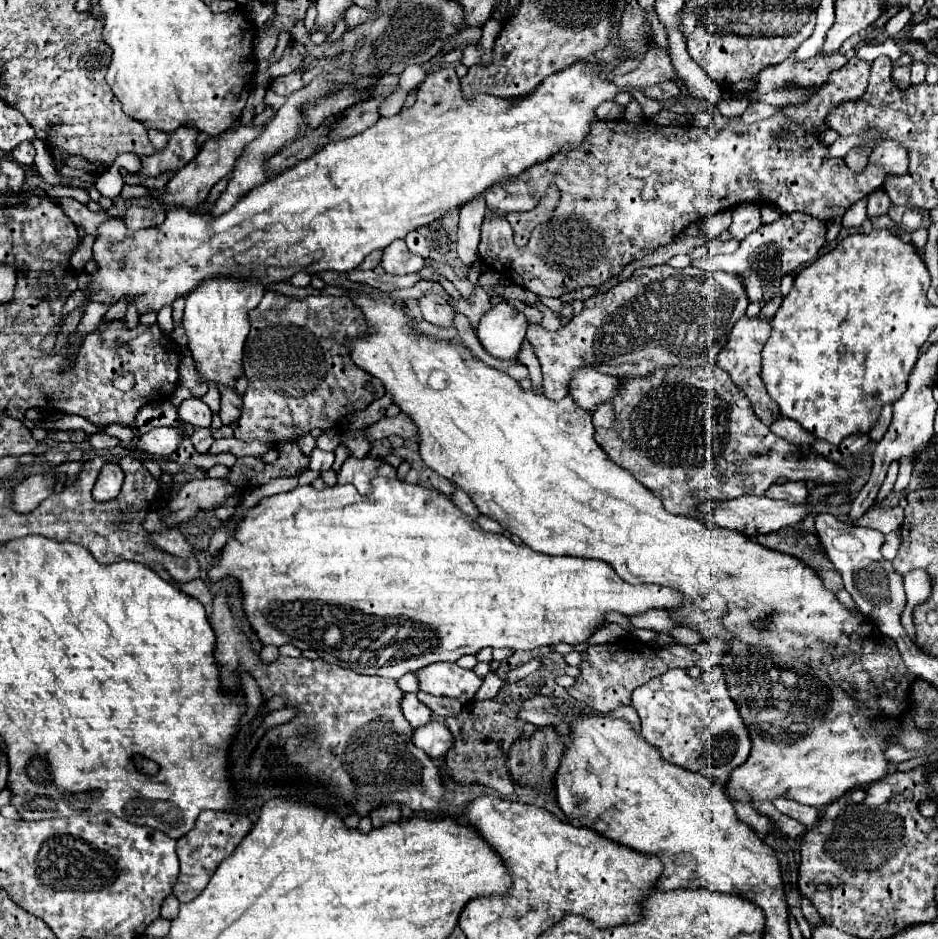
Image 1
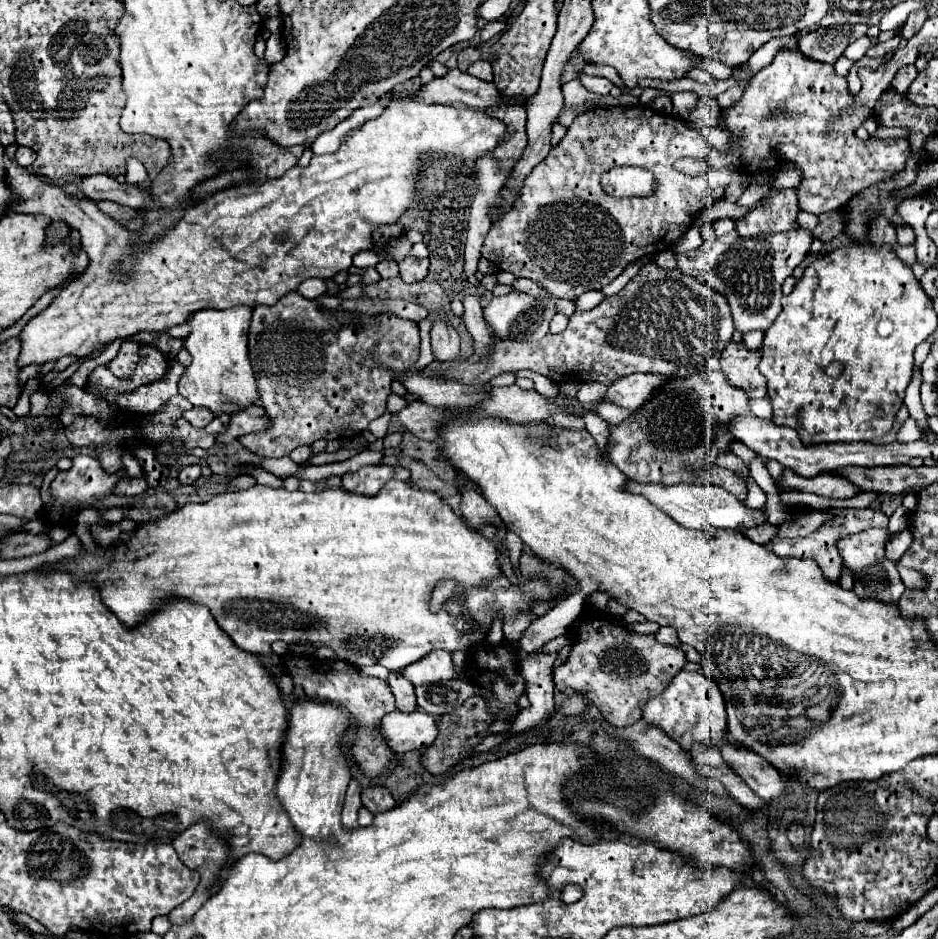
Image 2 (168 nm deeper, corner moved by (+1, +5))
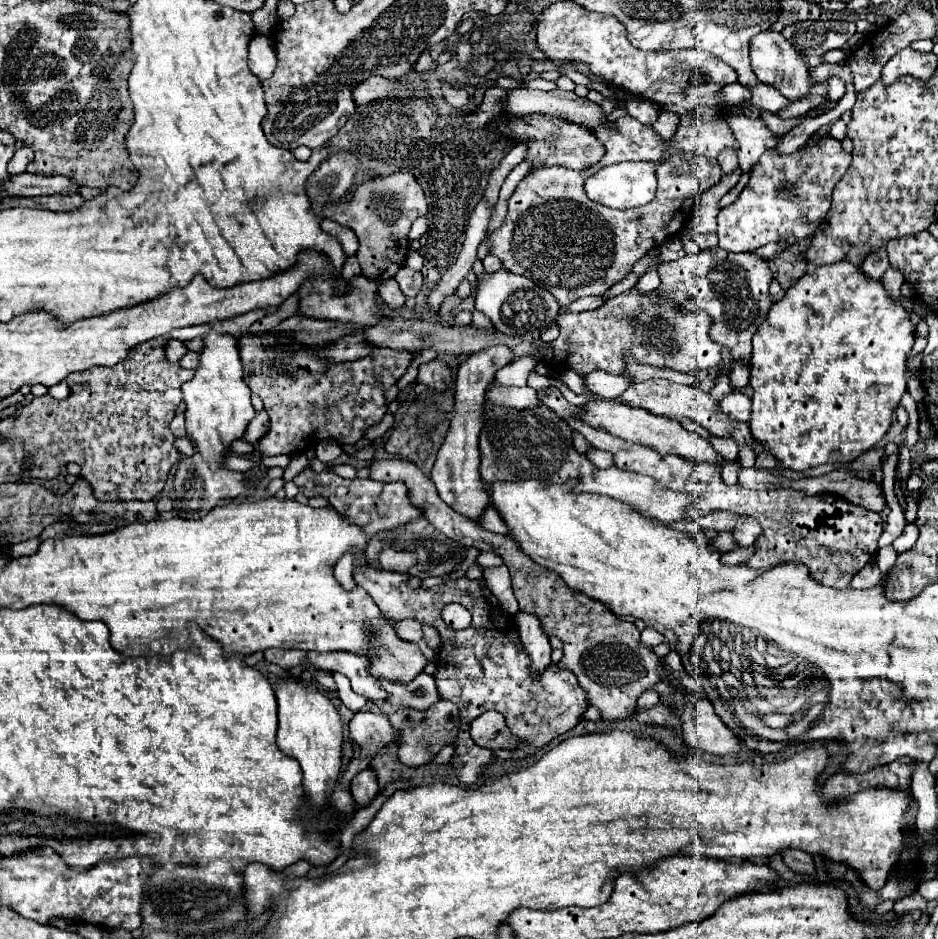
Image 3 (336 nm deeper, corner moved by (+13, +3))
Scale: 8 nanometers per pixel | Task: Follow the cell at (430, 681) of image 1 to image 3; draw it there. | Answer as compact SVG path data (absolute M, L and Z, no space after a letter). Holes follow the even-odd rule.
M368 620L364 622L368 634L374 634L374 640L380 642L378 650L370 658L370 674L378 678L408 682L418 676L424 666L426 658L420 648L412 642L404 642L396 636L394 626L386 620Z

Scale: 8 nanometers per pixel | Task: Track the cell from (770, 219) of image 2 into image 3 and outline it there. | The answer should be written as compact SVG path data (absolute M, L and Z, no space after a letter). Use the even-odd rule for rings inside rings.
M824 136L816 144L808 142L802 148L798 148L794 154L778 154L776 150L766 150L760 160L754 164L750 172L750 180L740 192L738 200L718 214L718 246L728 252L752 252L768 242L780 242L780 244L794 244L810 238L816 228L822 224L830 210L832 200L832 188L836 182L844 176L844 172L850 166L852 156L842 150L840 142L832 136Z

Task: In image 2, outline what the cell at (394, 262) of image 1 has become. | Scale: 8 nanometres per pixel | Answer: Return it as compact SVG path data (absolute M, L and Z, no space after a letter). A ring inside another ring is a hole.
M406 256L402 262L398 262L400 268L400 276L404 282L418 282L422 278L426 278L428 274L428 258L414 258L414 256Z

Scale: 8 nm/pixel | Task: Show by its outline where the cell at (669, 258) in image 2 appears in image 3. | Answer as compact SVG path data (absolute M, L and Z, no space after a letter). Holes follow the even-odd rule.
M646 272L640 280L638 280L638 284L636 284L636 290L638 290L638 294L648 294L648 292L652 292L652 290L656 290L658 288L658 274L656 272Z

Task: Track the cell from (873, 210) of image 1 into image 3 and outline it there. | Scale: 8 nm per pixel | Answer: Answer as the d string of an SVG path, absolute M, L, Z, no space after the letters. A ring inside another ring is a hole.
M882 250L882 252L872 252L866 260L864 260L864 264L862 264L862 272L868 276L868 278L872 278L872 280L882 280L882 276L884 276L884 272L888 270L888 256L886 256L886 250Z

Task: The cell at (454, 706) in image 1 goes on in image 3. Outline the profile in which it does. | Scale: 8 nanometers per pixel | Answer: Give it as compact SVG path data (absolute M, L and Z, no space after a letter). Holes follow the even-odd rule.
M418 674L410 682L396 682L396 680L384 680L384 678L376 678L376 682L382 690L388 692L386 702L390 702L398 708L426 710L434 702L440 700L434 678L428 674Z

